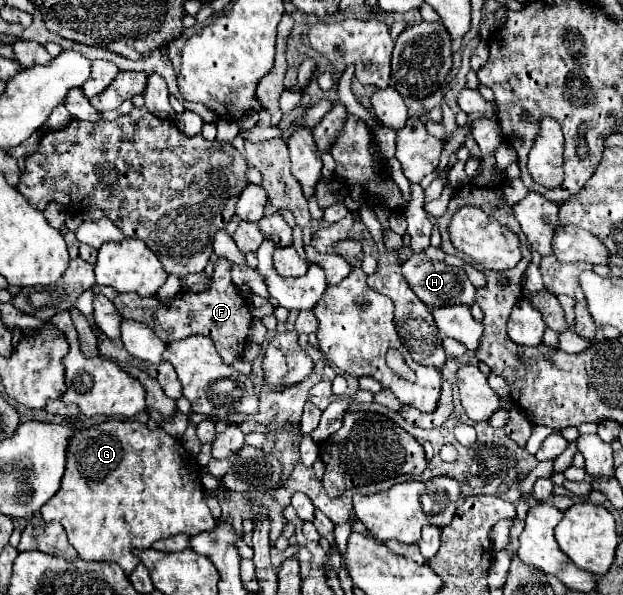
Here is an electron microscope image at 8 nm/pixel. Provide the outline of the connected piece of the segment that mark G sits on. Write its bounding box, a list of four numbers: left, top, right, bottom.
[40,420,216,574]

